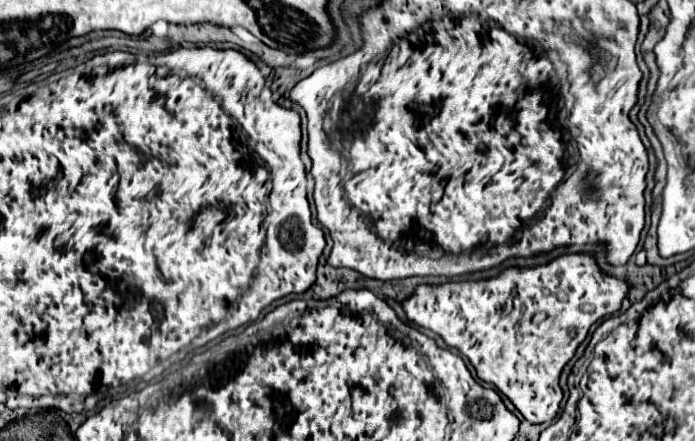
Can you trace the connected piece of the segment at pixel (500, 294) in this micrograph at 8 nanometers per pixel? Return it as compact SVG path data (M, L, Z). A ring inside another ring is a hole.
M568 253L544 265L526 267L522 271L516 267L508 267L492 279L418 285L414 293L402 301L402 309L406 311L410 321L438 333L448 347L454 347L462 355L466 355L468 361L474 365L478 377L486 383L496 385L496 389L512 401L512 405L522 413L526 421L548 423L556 417L562 401L562 389L558 385L558 379L564 365L574 357L578 345L586 339L588 329L598 319L620 311L622 299L628 291L630 285L626 285L626 281L618 277L602 273L590 253ZM564 285L576 287L576 293L580 291L580 295L564 295Z

